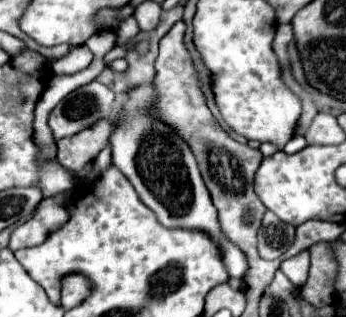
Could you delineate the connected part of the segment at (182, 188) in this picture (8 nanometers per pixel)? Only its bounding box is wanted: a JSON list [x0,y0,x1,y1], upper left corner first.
[111,85,247,277]

